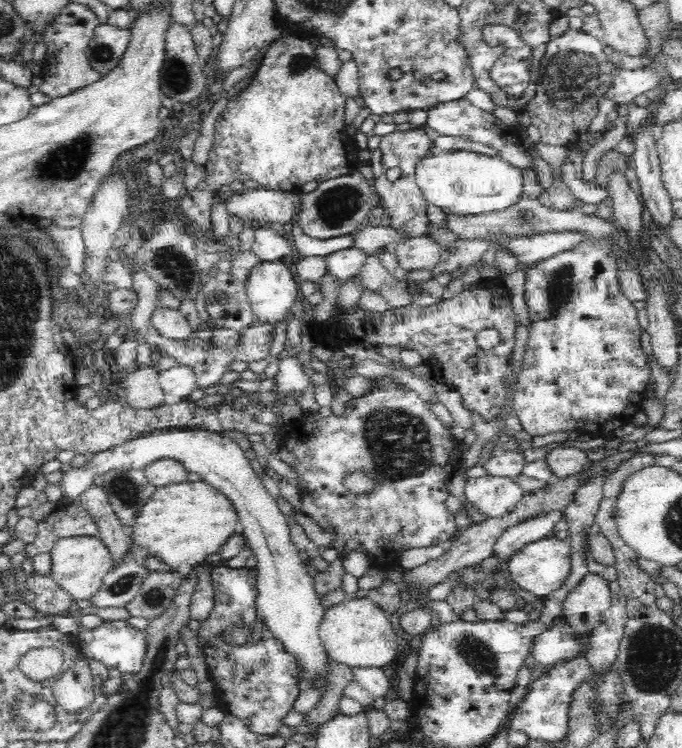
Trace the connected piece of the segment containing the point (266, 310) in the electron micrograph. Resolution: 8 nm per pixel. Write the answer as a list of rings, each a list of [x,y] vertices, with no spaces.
[[[259,261],[250,270],[246,278],[246,290],[250,308],[254,313],[256,323],[278,323],[288,315],[290,306],[300,297],[299,284],[294,281],[294,274],[288,269],[289,265],[281,262]]]

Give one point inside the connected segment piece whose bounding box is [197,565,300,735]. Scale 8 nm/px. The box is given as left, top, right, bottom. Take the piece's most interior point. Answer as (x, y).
(256, 681)

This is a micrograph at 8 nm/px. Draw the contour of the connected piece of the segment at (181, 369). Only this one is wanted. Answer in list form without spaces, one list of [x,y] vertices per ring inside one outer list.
[[[180,361],[180,365],[159,372],[158,383],[168,397],[167,404],[176,404],[200,386],[200,373]]]

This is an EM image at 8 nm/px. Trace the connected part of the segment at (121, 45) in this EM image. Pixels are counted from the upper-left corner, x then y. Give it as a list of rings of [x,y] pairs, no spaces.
[[[110,23],[98,25],[89,46],[85,49],[92,71],[103,79],[118,66],[128,49],[130,30],[119,30]]]

